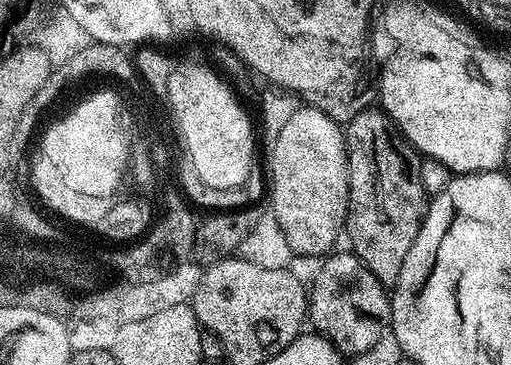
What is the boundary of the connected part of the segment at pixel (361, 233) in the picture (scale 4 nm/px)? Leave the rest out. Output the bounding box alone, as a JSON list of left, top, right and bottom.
[344,109,427,289]

